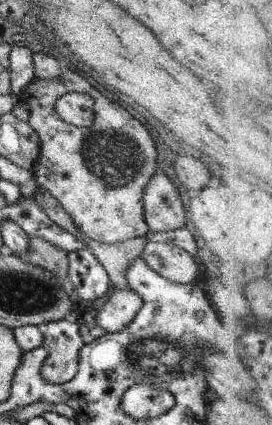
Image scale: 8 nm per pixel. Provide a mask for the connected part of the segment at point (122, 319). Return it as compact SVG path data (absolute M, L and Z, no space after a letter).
M114 288L97 312L95 321L108 333L119 332L132 321L142 304L142 298L133 289Z

